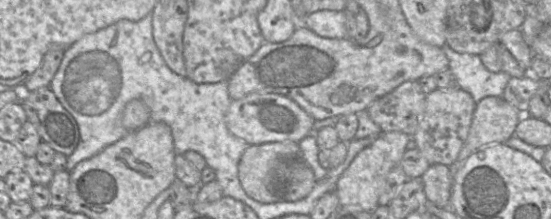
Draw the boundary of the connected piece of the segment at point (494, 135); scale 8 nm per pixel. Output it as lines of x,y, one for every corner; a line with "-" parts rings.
488,96
481,99
479,102
477,102
468,137
464,145
462,146
456,161
449,167
450,174
451,174
451,190
452,190
452,178
455,175
455,173
461,168
465,160
470,155
477,152
483,146
489,146
492,144
501,144
501,143
506,142
510,137
514,135
516,126
518,122
520,121
520,119
524,116
524,114
525,113
520,113
513,105
508,103
502,97

